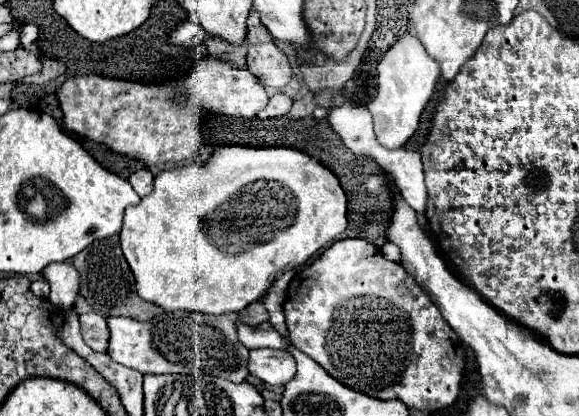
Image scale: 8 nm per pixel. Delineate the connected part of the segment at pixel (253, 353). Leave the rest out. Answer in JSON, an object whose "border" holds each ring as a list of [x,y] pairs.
{"border":[[[258,348],[250,350],[248,370],[252,376],[266,384],[284,386],[296,374],[296,364],[292,354],[288,354],[286,350]]]}

